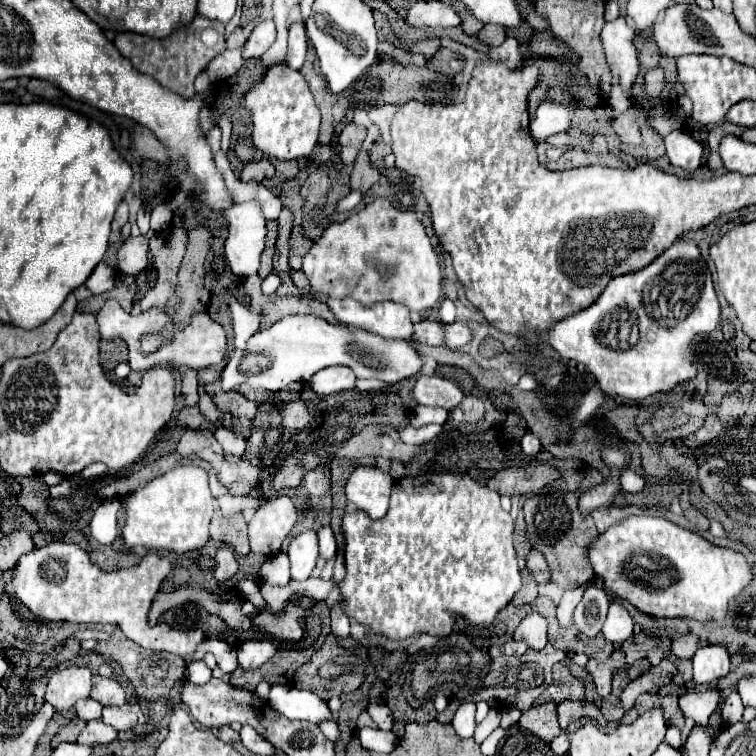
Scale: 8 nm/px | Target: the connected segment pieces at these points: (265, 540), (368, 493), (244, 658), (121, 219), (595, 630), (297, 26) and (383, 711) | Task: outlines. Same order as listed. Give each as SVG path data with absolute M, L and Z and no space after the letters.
M276 497L260 505L248 523L250 551L262 555L276 555L296 525L296 509L290 497Z
M376 465L356 467L346 483L346 497L372 519L380 519L388 511L388 497L394 481Z
M246 641L238 647L238 665L244 671L258 669L264 665L276 651L276 645L270 641Z
M122 201L122 205L116 209L116 215L114 215L114 221L112 221L112 231L120 233L120 229L124 227L126 221L128 221L128 205Z
M588 585L582 601L578 603L574 611L574 627L586 637L594 639L602 631L608 605L610 601L608 601L606 591L598 585Z
M292 23L290 31L288 31L288 55L286 55L286 63L292 69L300 69L306 61L306 51L308 51L308 41L306 41L306 29L304 23Z
M368 705L366 711L378 728L388 731L394 727L394 715L391 709L388 709L388 705Z

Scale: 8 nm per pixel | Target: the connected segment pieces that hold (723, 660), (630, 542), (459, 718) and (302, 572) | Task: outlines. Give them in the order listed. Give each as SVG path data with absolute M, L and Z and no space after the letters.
M722 645L700 647L692 663L694 663L694 681L700 685L712 685L730 671L730 655Z
M634 515L608 527L598 537L598 541L588 547L588 559L606 589L628 599L638 611L654 617L722 621L728 611L730 595L740 593L740 589L744 589L754 579L754 571L742 553L712 545L704 537L680 525L674 525L662 517L646 517L646 515Z
M464 701L458 711L454 713L454 719L452 719L452 727L454 731L460 735L460 737L472 737L474 735L474 711L476 711L476 705L472 701Z
M302 531L288 545L290 575L294 581L306 581L318 559L316 531Z

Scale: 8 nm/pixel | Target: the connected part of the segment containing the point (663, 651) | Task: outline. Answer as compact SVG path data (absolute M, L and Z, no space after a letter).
M644 633L632 635L620 645L620 649L628 655L628 663L648 659L652 665L658 665L662 659L672 659L668 637L648 637Z

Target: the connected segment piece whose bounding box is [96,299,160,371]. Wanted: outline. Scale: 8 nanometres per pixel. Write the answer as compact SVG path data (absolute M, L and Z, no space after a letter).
M108 299L102 311L96 315L96 319L98 319L98 331L100 331L102 341L112 341L116 337L126 341L128 351L130 351L128 363L134 371L150 369L152 357L146 359L146 355L142 353L140 341L148 333L160 333L160 311L158 309L132 317L118 305L118 301Z

